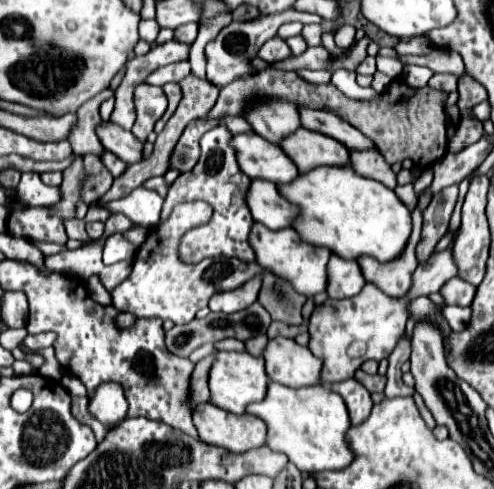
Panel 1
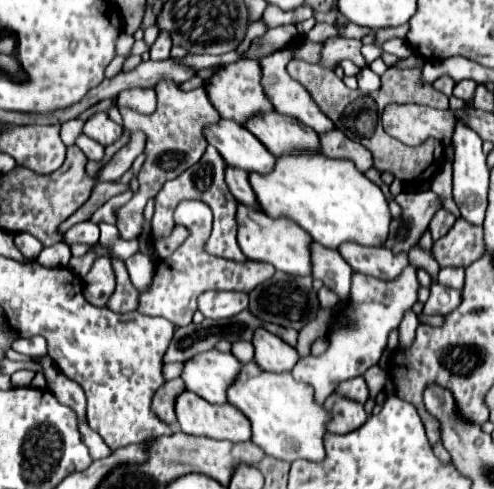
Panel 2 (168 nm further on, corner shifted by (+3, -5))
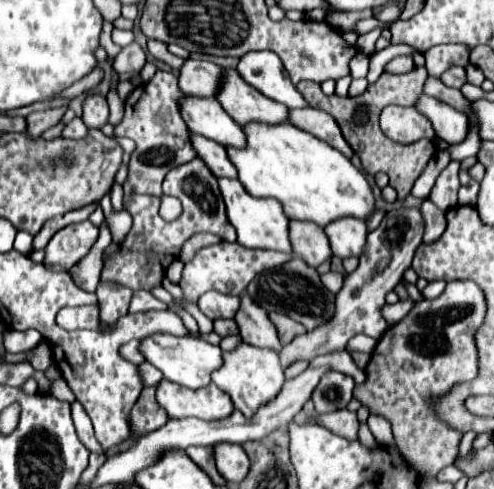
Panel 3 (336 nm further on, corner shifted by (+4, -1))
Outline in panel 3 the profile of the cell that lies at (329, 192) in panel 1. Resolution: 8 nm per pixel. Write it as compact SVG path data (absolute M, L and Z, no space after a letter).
M244 124L244 148L226 146L230 162L238 170L238 180L252 196L276 198L284 214L292 220L312 220L326 226L342 216L356 216L368 220L374 208L374 196L366 176L332 146L320 138L284 124Z

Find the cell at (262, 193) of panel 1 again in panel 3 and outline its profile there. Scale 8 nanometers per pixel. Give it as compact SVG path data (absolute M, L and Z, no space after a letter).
M190 134L190 144L192 144L196 156L204 160L204 164L210 168L210 172L214 176L232 176L232 178L238 178L236 176L236 168L228 160L228 154L226 154L222 144L212 142L212 140L208 140L208 138L200 136L200 134Z

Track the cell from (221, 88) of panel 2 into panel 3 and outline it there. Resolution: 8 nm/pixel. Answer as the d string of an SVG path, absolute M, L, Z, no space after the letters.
M184 60L178 74L178 86L184 94L194 96L214 96L218 90L218 82L222 76L222 68L206 62L206 60Z

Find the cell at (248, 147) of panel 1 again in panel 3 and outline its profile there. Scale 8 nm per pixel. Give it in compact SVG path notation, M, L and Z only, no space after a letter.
M182 96L180 114L186 126L204 138L220 142L222 146L244 146L242 128L224 112L224 108L212 98L200 96Z

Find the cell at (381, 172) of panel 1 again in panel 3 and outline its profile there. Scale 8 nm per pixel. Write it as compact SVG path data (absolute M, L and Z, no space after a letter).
M294 108L294 110L288 110L288 122L294 124L296 128L310 132L316 138L328 142L332 148L340 150L344 156L348 156L348 158L354 156L348 142L344 142L336 120L328 112L318 110L318 108Z

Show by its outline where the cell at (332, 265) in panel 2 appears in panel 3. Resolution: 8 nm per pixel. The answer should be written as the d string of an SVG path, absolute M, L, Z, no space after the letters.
M290 220L290 242L294 254L314 268L318 268L326 258L332 258L324 230L308 220Z

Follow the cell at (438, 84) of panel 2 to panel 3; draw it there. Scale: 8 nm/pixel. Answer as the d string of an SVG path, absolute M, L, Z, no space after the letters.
M466 44L434 46L428 52L424 52L426 70L430 76L440 78L440 74L450 66L466 66L468 56L470 56L470 48Z

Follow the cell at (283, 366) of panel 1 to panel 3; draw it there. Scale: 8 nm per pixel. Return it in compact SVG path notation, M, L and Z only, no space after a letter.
M248 294L240 296L240 310L236 312L236 324L240 330L240 338L252 346L280 350L280 340L274 324L268 320L264 308L260 308Z

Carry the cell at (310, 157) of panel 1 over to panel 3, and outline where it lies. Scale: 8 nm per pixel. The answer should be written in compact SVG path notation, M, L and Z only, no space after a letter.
M234 68L224 70L224 76L220 78L220 88L214 98L240 126L248 122L282 124L288 120L288 108L284 108L284 104L260 96L260 92L244 82Z

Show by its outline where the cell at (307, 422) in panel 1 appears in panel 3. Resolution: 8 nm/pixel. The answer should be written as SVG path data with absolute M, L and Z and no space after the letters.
M240 342L234 350L222 352L222 366L212 372L212 382L232 398L234 406L244 416L252 416L260 404L272 400L280 392L284 384L284 370L280 368L280 358L274 350Z

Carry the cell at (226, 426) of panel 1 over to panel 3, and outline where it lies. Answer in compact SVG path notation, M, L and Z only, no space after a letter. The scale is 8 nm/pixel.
M160 380L156 386L156 402L168 412L170 418L200 418L220 420L234 410L234 404L226 392L216 384L208 384L198 390Z

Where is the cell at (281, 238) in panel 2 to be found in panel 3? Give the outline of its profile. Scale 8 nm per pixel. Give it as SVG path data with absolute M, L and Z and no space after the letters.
M216 178L220 186L220 194L224 198L228 220L238 232L238 242L246 248L264 248L264 250L280 250L292 252L288 238L288 218L284 216L280 204L272 198L254 198L250 196L238 180L232 178Z

